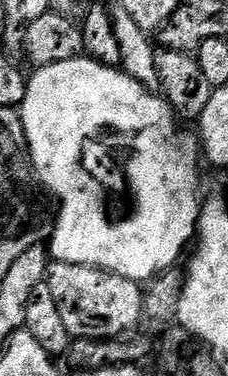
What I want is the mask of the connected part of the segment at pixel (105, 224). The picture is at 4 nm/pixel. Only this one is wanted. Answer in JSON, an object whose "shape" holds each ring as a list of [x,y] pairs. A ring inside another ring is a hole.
{"shape":[[[82,57],[82,58],[79,58],[79,59],[77,59],[77,60],[66,60],[66,61],[64,61],[64,62],[62,62],[62,63],[53,63],[53,64],[52,64],[52,65],[44,65],[44,66],[42,66],[42,67],[39,67],[39,68],[36,68],[36,69],[35,69],[35,70],[34,70],[34,72],[35,72],[35,74],[34,74],[34,73],[33,73],[33,72],[32,72],[32,73],[31,73],[31,74],[30,74],[30,77],[29,77],[29,80],[28,80],[28,82],[27,82],[27,94],[26,94],[26,95],[25,95],[25,99],[24,99],[24,100],[23,100],[23,104],[22,104],[22,106],[21,106],[21,116],[22,116],[22,119],[23,119],[23,130],[24,130],[24,131],[25,131],[25,135],[26,135],[26,136],[27,136],[27,146],[29,146],[29,147],[30,147],[30,149],[31,149],[31,161],[32,161],[32,162],[33,162],[33,163],[34,163],[34,164],[35,164],[35,171],[36,171],[36,174],[37,174],[37,177],[38,177],[38,180],[39,180],[39,181],[40,181],[40,182],[41,182],[41,185],[42,185],[42,188],[43,188],[43,189],[44,189],[44,190],[47,190],[47,189],[49,189],[49,190],[50,190],[50,191],[51,191],[51,192],[52,192],[52,193],[53,193],[53,194],[54,194],[54,195],[55,195],[55,196],[57,196],[57,197],[55,197],[55,198],[57,198],[57,203],[58,203],[58,204],[59,204],[59,205],[60,205],[60,207],[62,207],[62,208],[63,208],[63,225],[59,225],[59,237],[50,237],[50,238],[49,238],[49,253],[50,253],[50,256],[51,256],[51,257],[52,257],[52,258],[54,258],[54,260],[56,260],[56,261],[64,261],[64,262],[65,262],[65,263],[77,263],[77,264],[78,264],[78,265],[93,265],[93,266],[95,266],[95,268],[97,268],[97,269],[108,269],[108,271],[109,271],[109,272],[111,272],[111,273],[116,273],[116,274],[117,274],[117,275],[121,275],[121,276],[122,276],[122,277],[133,277],[133,278],[136,278],[136,279],[144,279],[144,278],[143,278],[143,277],[147,277],[147,278],[146,278],[146,279],[154,279],[154,278],[156,278],[156,277],[158,277],[158,276],[159,276],[159,275],[160,275],[160,274],[163,274],[163,273],[164,273],[164,272],[166,272],[166,271],[167,271],[167,270],[168,270],[168,269],[170,269],[170,268],[172,268],[172,266],[174,266],[174,265],[175,265],[175,264],[176,264],[176,262],[178,262],[178,261],[175,261],[175,260],[177,260],[177,259],[178,259],[178,257],[179,257],[179,256],[181,256],[181,255],[182,255],[182,253],[183,253],[183,248],[185,248],[185,247],[186,247],[186,245],[187,245],[187,241],[188,241],[188,240],[189,240],[189,239],[190,239],[190,237],[191,237],[191,236],[193,236],[193,235],[194,235],[194,233],[197,233],[197,225],[196,225],[196,222],[195,222],[195,221],[194,221],[194,220],[191,220],[191,219],[189,219],[189,215],[188,215],[188,213],[187,213],[187,212],[185,212],[185,211],[184,211],[184,209],[164,209],[164,206],[165,206],[165,202],[167,202],[167,201],[171,201],[171,193],[166,193],[166,191],[165,191],[165,185],[166,185],[166,183],[167,183],[167,181],[169,181],[169,180],[171,180],[171,182],[173,182],[173,184],[175,184],[175,185],[187,185],[187,193],[201,193],[201,183],[199,183],[199,161],[200,161],[200,165],[201,165],[201,149],[200,149],[200,146],[199,146],[199,145],[198,145],[198,144],[196,144],[196,142],[195,142],[195,141],[194,141],[194,140],[192,140],[192,141],[193,141],[193,142],[191,142],[191,141],[187,141],[187,142],[185,142],[185,143],[184,143],[184,145],[182,145],[182,143],[181,143],[181,142],[179,142],[179,133],[178,133],[178,131],[177,131],[177,130],[175,130],[175,117],[174,117],[174,115],[173,115],[173,114],[171,114],[171,112],[173,112],[173,106],[172,106],[172,104],[171,104],[171,102],[170,102],[170,101],[168,101],[168,100],[166,100],[166,99],[164,99],[164,98],[163,98],[163,97],[162,97],[162,96],[160,96],[160,94],[159,94],[159,93],[158,93],[158,92],[155,92],[155,91],[152,91],[152,90],[151,90],[151,89],[150,89],[150,88],[148,88],[148,87],[147,87],[147,86],[146,86],[146,85],[143,85],[143,84],[142,84],[142,83],[141,83],[141,82],[139,82],[139,81],[138,81],[138,80],[137,80],[137,79],[135,79],[135,78],[133,78],[133,77],[131,77],[131,76],[130,76],[130,75],[128,75],[128,74],[127,74],[127,72],[124,72],[124,71],[123,71],[123,69],[122,69],[122,68],[119,68],[119,67],[114,67],[114,66],[110,66],[110,65],[105,65],[105,64],[101,64],[101,63],[97,63],[97,62],[96,62],[96,61],[95,61],[95,60],[93,60],[93,59],[91,59],[91,58],[88,58],[88,57]],[[127,161],[128,161],[128,163],[129,163],[129,164],[131,164],[131,165],[135,165],[135,169],[136,169],[136,171],[137,171],[137,172],[139,172],[139,173],[151,173],[151,187],[141,187],[141,188],[139,188],[139,189],[137,189],[137,190],[135,190],[135,191],[134,191],[134,189],[135,189],[135,169],[134,169],[134,167],[133,167],[133,166],[131,166],[131,165],[127,165]],[[79,169],[83,169],[83,177],[91,177],[91,185],[99,185],[99,177],[107,177],[107,185],[99,185],[99,193],[107,193],[107,192],[108,192],[108,191],[109,191],[109,190],[111,190],[111,189],[112,189],[112,190],[113,190],[113,192],[114,192],[114,193],[115,193],[115,197],[123,197],[123,203],[125,203],[125,205],[127,205],[127,207],[123,207],[123,209],[119,209],[119,206],[118,206],[118,205],[119,205],[119,201],[115,201],[115,202],[113,202],[113,203],[107,203],[107,201],[105,201],[105,199],[101,199],[101,197],[99,197],[99,195],[97,195],[97,193],[95,193],[95,189],[91,189],[91,185],[89,185],[89,187],[83,187],[83,185],[81,185],[81,183],[77,183],[77,177],[79,177]]]}

